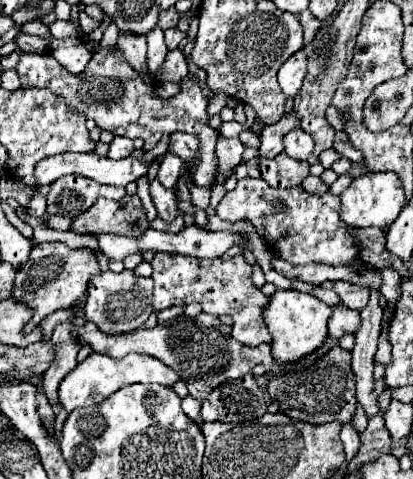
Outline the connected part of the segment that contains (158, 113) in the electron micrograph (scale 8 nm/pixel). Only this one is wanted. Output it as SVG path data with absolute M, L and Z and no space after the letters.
M118 46L114 48L98 48L90 62L86 64L84 72L70 74L60 62L52 58L50 52L36 54L26 52L20 54L20 60L16 64L16 72L20 76L22 88L46 88L54 92L56 96L62 96L74 112L82 112L86 118L92 118L98 128L110 130L114 134L122 134L126 138L142 138L144 150L152 150L156 142L170 132L182 130L188 134L198 136L200 148L198 158L204 158L204 178L212 180L214 184L214 172L218 166L218 160L214 156L214 144L218 140L218 132L208 126L208 98L204 96L202 88L198 84L192 84L190 78L184 78L180 82L180 90L172 98L158 98L154 96L156 84L150 76L142 76L138 70L134 70L126 60Z

